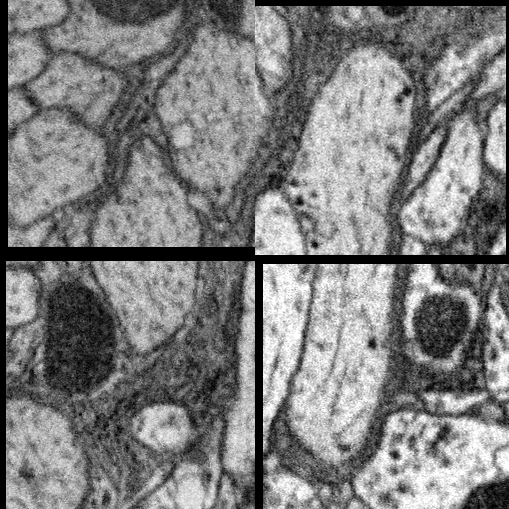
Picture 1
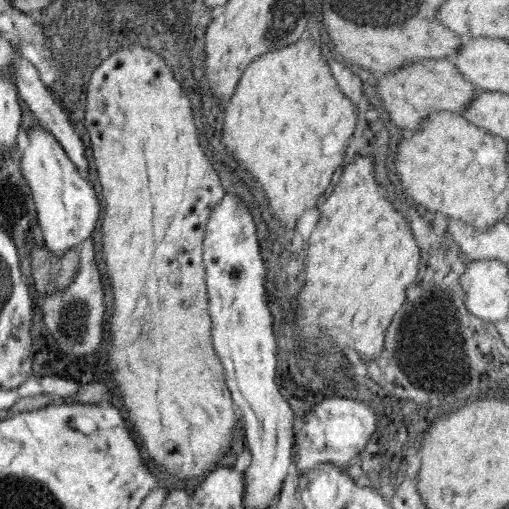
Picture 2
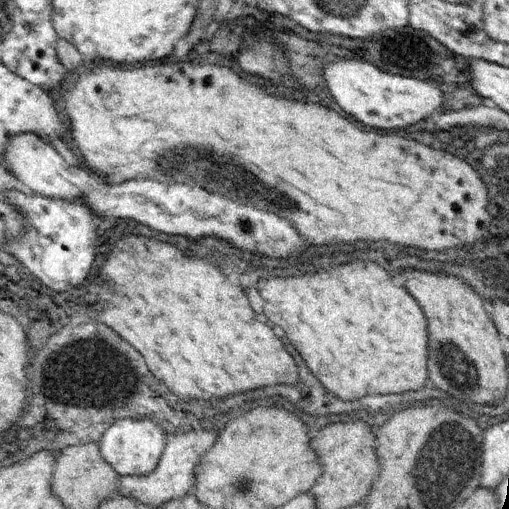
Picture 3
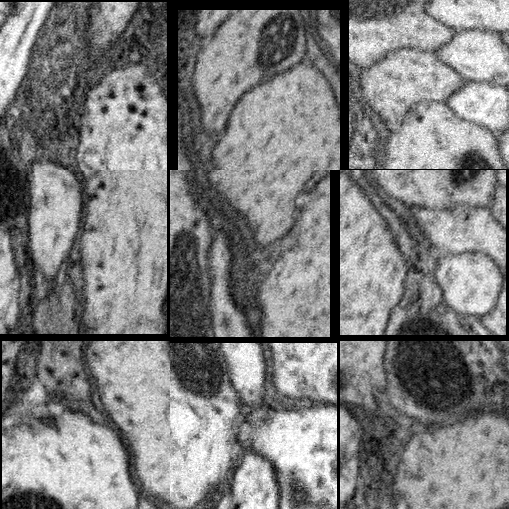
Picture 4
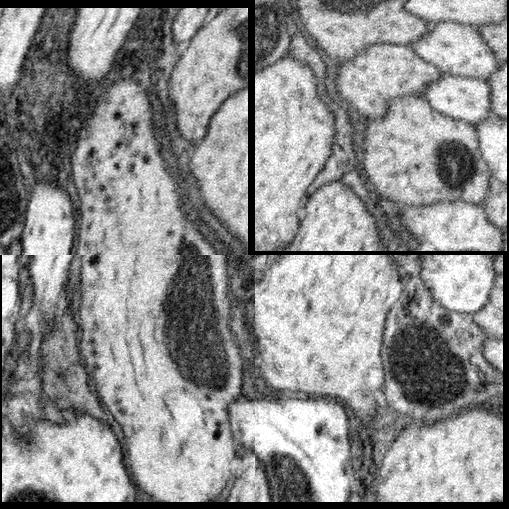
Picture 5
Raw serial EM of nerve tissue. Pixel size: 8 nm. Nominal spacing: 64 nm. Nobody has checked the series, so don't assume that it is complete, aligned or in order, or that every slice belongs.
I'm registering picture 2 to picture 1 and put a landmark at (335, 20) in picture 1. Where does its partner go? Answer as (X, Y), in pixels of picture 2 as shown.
(170, 14)

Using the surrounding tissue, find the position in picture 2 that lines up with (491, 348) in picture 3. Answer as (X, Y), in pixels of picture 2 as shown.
(244, 1)

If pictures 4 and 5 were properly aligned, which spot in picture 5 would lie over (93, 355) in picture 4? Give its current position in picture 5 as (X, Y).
(93, 346)

